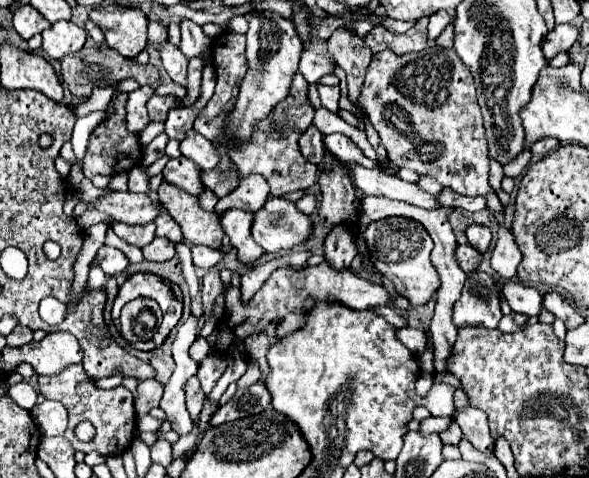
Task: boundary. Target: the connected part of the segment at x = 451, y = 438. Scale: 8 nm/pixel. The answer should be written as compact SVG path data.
M453 421L449 429L441 433L440 438L443 444L458 445L462 437L462 430L459 425Z

